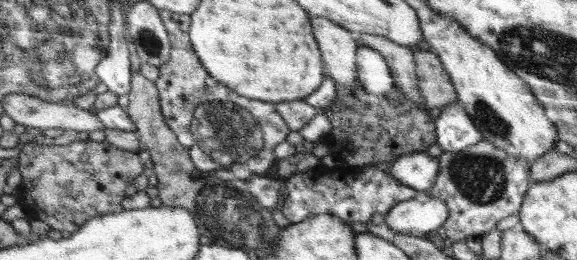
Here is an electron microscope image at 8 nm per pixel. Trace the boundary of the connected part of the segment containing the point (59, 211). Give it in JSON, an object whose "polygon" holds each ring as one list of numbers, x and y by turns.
{"polygon":[[108,140,50,147,29,142,20,155,23,183,17,188,18,202,29,219,41,219,53,229,73,235,93,218,125,211,129,185,142,173,148,174,150,166,147,154,119,149]]}

